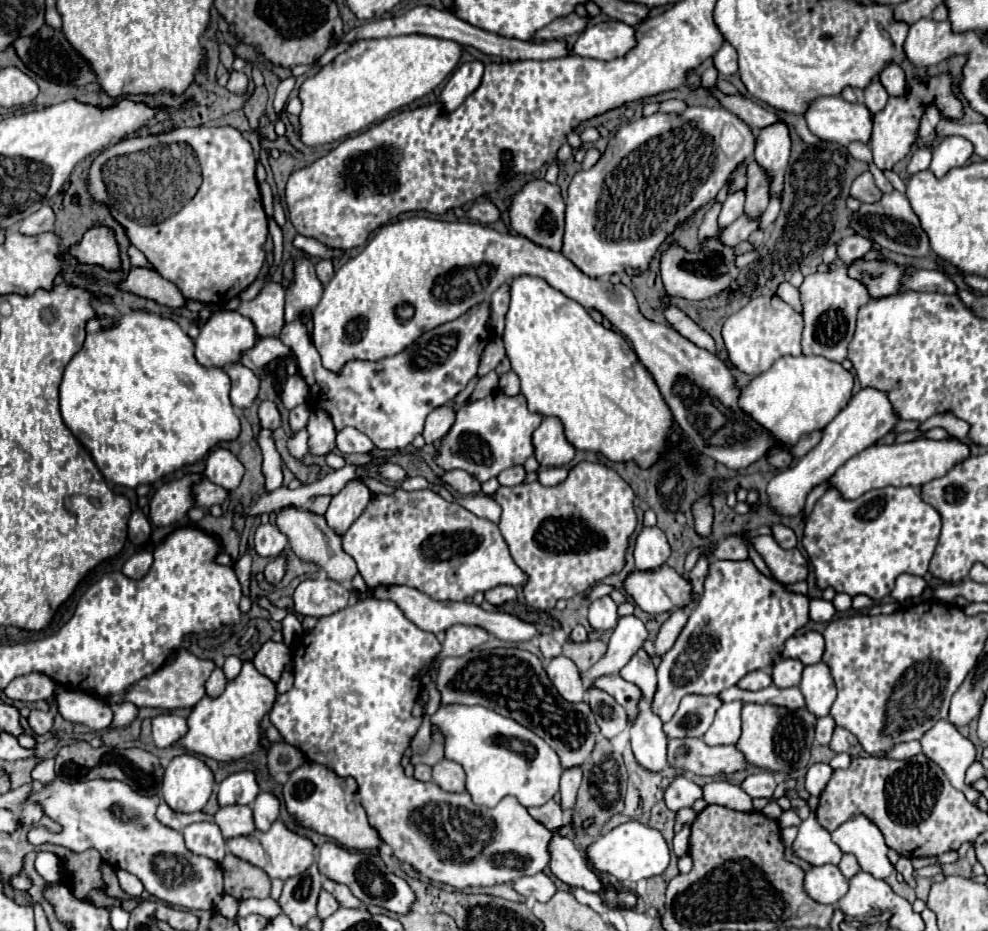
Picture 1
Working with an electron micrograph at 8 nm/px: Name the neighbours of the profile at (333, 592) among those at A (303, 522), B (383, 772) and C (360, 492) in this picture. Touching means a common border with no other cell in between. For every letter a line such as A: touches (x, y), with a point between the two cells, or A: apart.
A: touches (336, 581)
B: touches (335, 611)
C: apart

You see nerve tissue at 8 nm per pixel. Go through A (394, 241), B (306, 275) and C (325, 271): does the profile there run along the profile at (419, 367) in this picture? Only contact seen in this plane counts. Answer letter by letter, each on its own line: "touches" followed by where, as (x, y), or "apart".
A: touches (395, 353)
B: touches (296, 320)
C: apart

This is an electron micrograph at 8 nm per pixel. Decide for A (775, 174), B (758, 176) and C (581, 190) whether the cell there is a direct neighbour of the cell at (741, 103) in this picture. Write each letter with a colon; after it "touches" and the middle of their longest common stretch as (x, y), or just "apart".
A: touches (768, 126)
B: apart
C: touches (739, 118)

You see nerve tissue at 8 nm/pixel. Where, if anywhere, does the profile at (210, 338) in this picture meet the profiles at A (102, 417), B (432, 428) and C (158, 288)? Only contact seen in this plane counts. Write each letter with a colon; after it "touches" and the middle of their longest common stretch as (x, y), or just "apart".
A: touches (201, 363)
B: apart
C: apart

